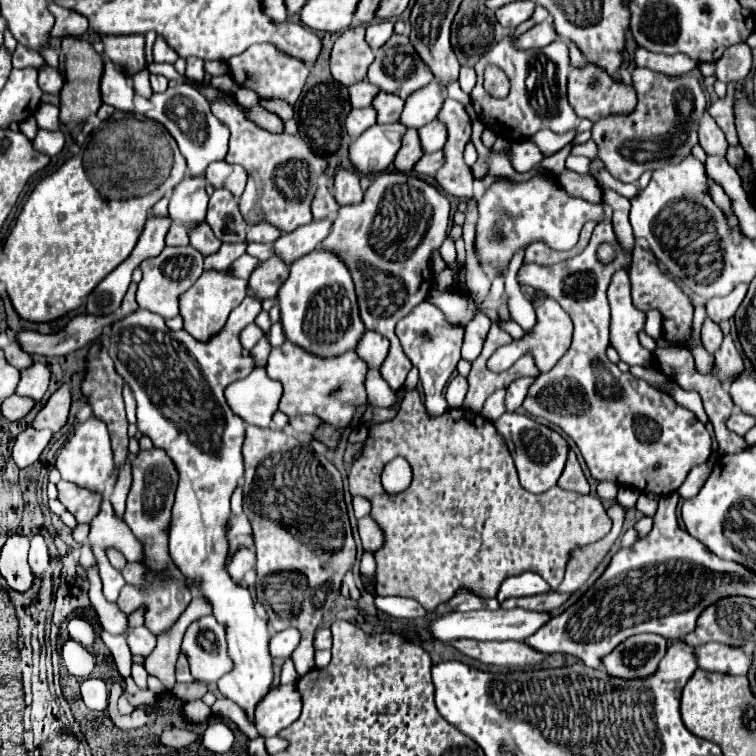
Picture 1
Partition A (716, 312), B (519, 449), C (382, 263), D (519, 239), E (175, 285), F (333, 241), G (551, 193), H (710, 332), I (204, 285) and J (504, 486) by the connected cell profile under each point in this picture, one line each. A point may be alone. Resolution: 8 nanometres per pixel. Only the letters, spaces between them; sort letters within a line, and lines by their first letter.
A
B
C F
D G
E
H
I
J

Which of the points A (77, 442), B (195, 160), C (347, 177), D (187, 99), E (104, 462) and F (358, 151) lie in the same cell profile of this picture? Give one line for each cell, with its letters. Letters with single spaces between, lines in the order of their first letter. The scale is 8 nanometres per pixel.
A E
B D
C
F

